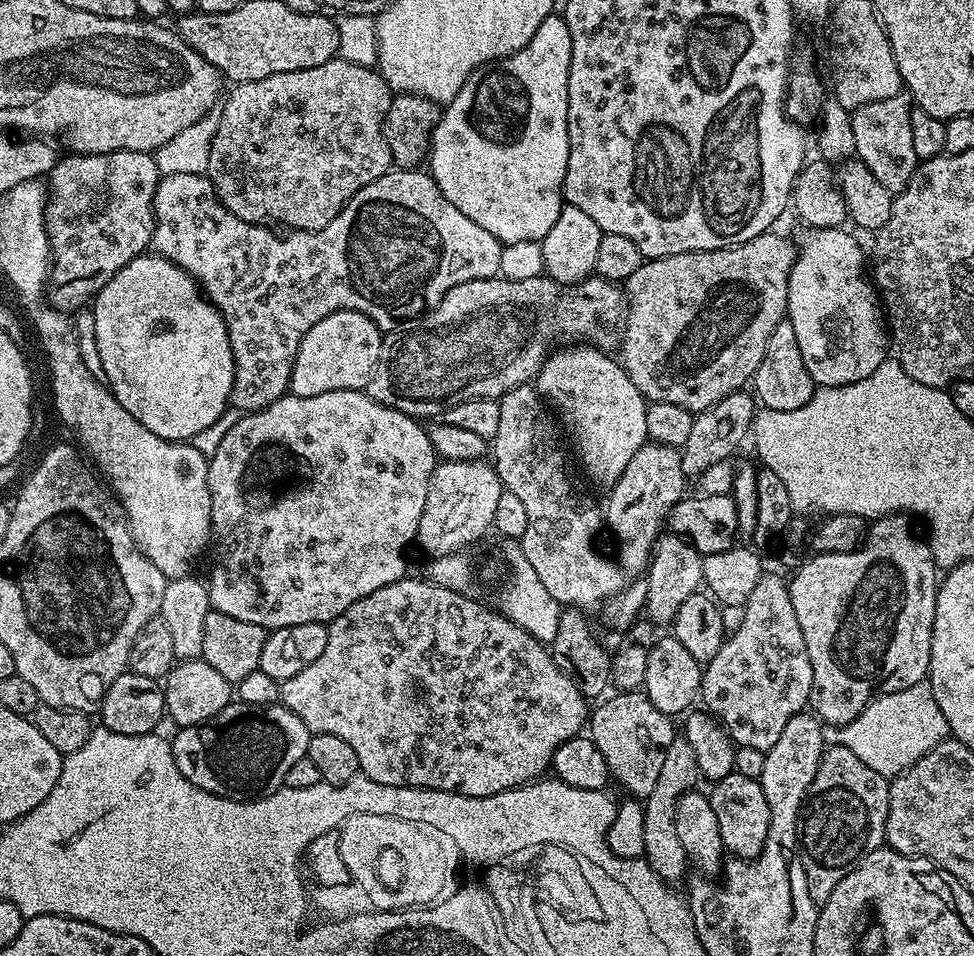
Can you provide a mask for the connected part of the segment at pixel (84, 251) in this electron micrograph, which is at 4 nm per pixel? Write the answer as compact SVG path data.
M111 152L110 154L98 154L97 156L68 154L65 155L65 157L65 160L64 157L57 159L56 165L54 165L46 180L44 225L46 226L48 247L50 249L50 275L46 280L46 297L48 296L49 302L52 303L49 305L51 305L55 311L72 314L77 310L83 309L89 301L102 291L106 286L106 282L110 282L110 278L114 278L119 274L132 259L141 255L141 253L151 245L152 231L156 225L156 220L152 216L152 199L154 198L156 187L160 184L162 177L156 165L155 155L146 152Z

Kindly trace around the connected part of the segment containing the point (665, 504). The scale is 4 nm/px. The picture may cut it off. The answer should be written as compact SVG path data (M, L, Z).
M645 443L634 454L634 458L630 458L626 470L622 470L618 482L607 493L606 528L616 535L616 552L620 555L618 563L625 573L647 573L656 541L662 535L672 505L685 499L684 483L686 477L680 453L666 444Z

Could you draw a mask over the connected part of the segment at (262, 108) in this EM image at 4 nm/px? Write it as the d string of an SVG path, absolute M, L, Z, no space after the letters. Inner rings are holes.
M337 58L322 62L322 66L310 66L310 70L246 80L233 88L228 101L227 96L223 101L224 109L222 104L218 112L206 175L215 183L221 202L238 218L285 224L285 229L297 232L317 232L346 207L362 186L370 186L393 167L384 137L384 119L394 93L375 67Z

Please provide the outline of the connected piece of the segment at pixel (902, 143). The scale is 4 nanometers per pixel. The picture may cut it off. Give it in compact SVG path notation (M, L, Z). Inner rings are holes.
M901 90L890 98L870 102L851 113L855 155L893 194L900 192L915 174L918 161L914 154L914 145L910 135L910 114L914 101L907 91Z

